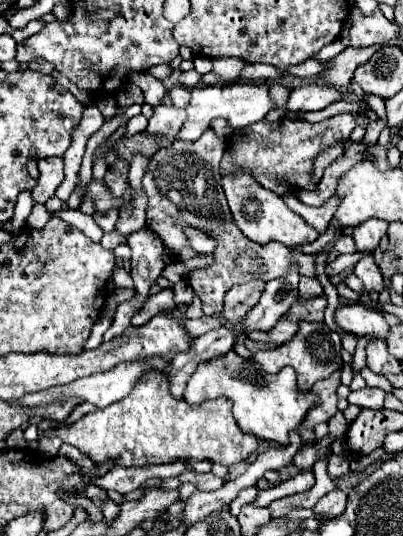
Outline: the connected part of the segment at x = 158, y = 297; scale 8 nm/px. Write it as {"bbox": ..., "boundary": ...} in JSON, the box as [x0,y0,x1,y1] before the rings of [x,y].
{"bbox":[131,290,177,326],"boundary":[[[161,290],[159,294],[153,294],[147,298],[143,310],[139,310],[133,318],[131,318],[131,324],[133,326],[143,326],[145,322],[149,322],[153,316],[157,314],[169,314],[171,308],[175,310],[177,304],[173,302],[173,292],[171,290]]]}

